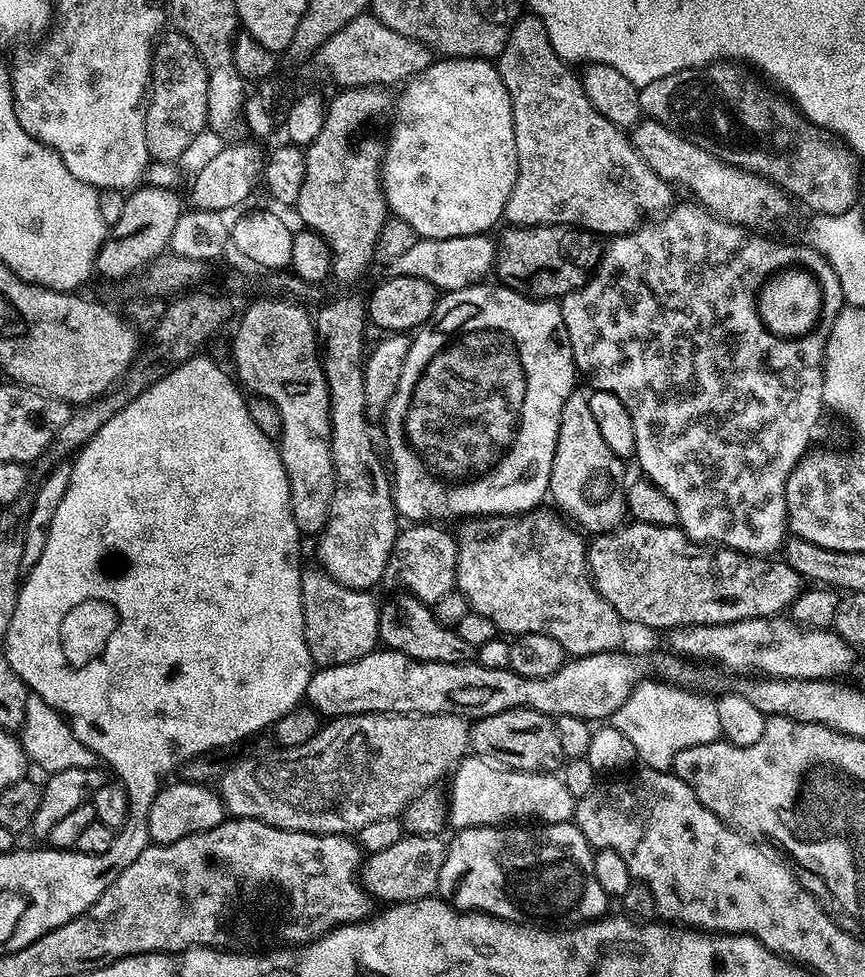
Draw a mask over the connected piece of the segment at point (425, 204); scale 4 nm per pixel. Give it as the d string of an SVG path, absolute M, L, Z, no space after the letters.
M440 58L437 59L432 65L429 66L424 72L418 73L416 76L411 77L403 85L404 93L400 96L400 101L396 104L396 113L392 116L392 133L388 136L388 149L383 149L382 159L378 164L378 171L380 173L380 186L384 189L384 201L388 204L388 210L391 215L402 218L406 222L410 222L410 226L415 230L417 237L425 240L433 240L434 238L454 238L455 236L478 236L487 233L488 228L492 228L496 223L501 223L504 215L504 207L510 198L510 190L514 190L514 182L516 181L516 147L514 146L514 118L512 117L512 107L510 106L510 98L506 86L502 82L500 73L495 63L489 62L484 58Z

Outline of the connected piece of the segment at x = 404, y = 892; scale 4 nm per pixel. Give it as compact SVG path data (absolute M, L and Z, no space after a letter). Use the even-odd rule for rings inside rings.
M404 834L387 850L369 852L363 857L358 873L358 883L375 901L385 900L385 905L404 904L407 900L421 900L433 895L440 886L440 871L446 851L440 836Z

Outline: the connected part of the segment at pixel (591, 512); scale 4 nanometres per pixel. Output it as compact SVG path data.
M580 391L571 392L562 406L548 490L550 500L569 521L577 520L572 522L585 533L603 534L612 531L626 516L625 461L606 446L594 423L594 414L590 414L589 393Z

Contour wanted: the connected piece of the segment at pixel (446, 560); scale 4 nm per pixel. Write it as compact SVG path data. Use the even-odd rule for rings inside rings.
M416 522L396 537L388 565L384 571L383 587L405 588L409 597L422 604L434 606L438 598L453 591L456 582L457 541L448 532L435 528L432 522Z

